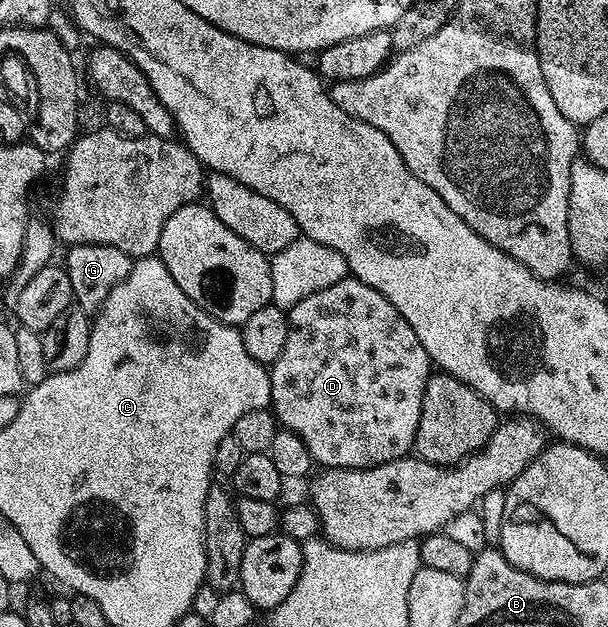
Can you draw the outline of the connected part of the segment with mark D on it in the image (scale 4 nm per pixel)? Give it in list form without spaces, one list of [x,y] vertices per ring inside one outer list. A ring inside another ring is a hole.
[[[350,275],[335,283],[332,287],[323,287],[323,291],[315,291],[315,295],[307,295],[291,307],[289,314],[289,330],[287,331],[287,347],[283,347],[283,355],[275,359],[269,369],[271,379],[271,412],[277,418],[282,430],[289,430],[306,445],[312,460],[326,469],[370,469],[383,463],[391,463],[400,457],[410,456],[417,440],[419,415],[423,407],[423,391],[427,387],[427,379],[431,376],[431,362],[427,351],[423,351],[423,343],[419,343],[419,335],[411,331],[411,323],[395,311],[395,307],[375,287],[367,287],[367,283],[358,281]]]

